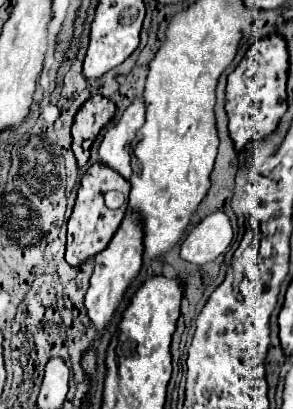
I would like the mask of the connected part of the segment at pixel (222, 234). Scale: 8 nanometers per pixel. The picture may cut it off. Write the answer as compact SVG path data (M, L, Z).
M212 213L204 217L184 239L180 247L180 257L204 265L214 261L232 241L232 227L224 213Z

